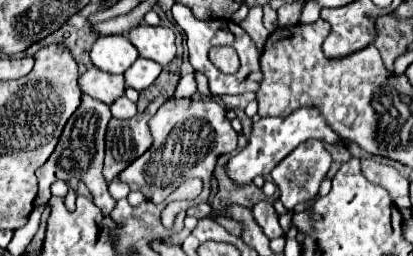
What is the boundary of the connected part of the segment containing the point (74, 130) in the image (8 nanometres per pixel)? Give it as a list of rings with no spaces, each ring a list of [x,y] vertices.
[[[83,93],[81,97],[81,105],[77,107],[77,111],[69,117],[61,137],[59,137],[59,143],[55,147],[55,151],[51,153],[51,157],[45,161],[45,165],[41,165],[37,169],[37,179],[39,179],[39,195],[37,197],[37,203],[47,203],[51,193],[49,193],[49,185],[57,179],[71,179],[73,175],[83,179],[91,193],[93,193],[93,203],[101,209],[101,213],[105,217],[109,217],[109,213],[113,211],[115,207],[115,199],[109,195],[107,191],[107,183],[101,175],[101,169],[103,169],[103,155],[105,155],[105,133],[107,133],[107,123],[111,119],[111,109],[109,105],[89,97]]]

